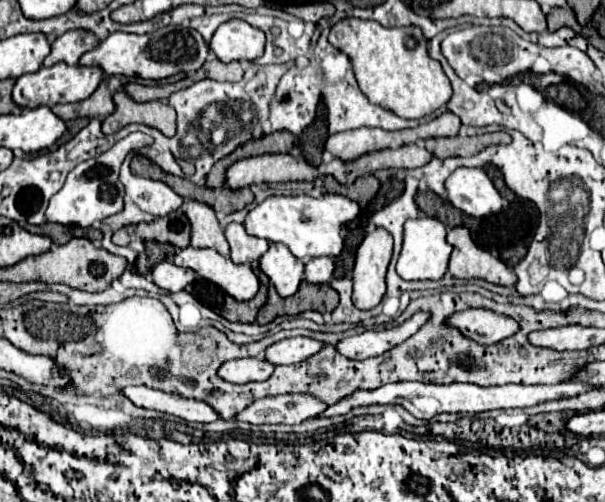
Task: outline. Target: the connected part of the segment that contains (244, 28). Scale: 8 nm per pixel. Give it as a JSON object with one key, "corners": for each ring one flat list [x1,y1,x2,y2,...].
{"corners":[[230,20,216,30,210,50,222,62,256,60,264,54,264,44,266,36,260,28,254,28,244,20]]}

